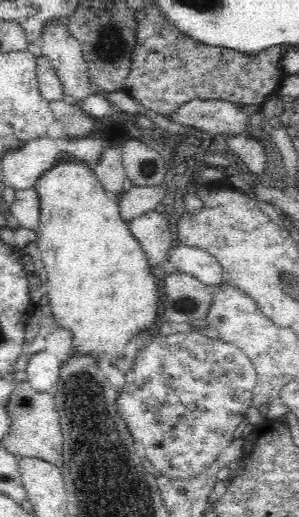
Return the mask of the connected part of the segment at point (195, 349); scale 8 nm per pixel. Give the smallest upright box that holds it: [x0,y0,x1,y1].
[117,332,257,479]

